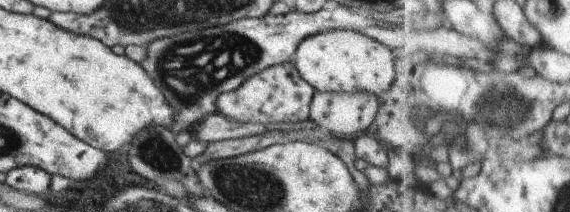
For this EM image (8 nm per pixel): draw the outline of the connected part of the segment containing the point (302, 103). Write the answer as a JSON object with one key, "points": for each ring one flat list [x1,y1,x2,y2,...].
{"points":[[292,60,247,77,235,90,220,93,214,101,214,111,240,123,269,126,291,126,309,119,309,103,314,89,296,71]]}

